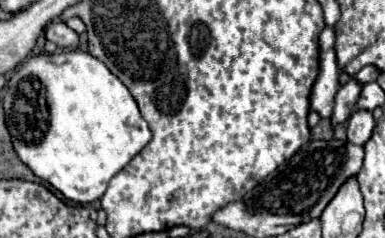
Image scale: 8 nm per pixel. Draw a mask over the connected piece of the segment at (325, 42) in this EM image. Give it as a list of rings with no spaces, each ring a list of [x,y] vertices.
[[[326,28],[320,34],[320,74],[312,88],[310,106],[322,118],[332,118],[332,106],[336,90],[340,88],[338,82],[338,64],[334,52],[334,30]]]

